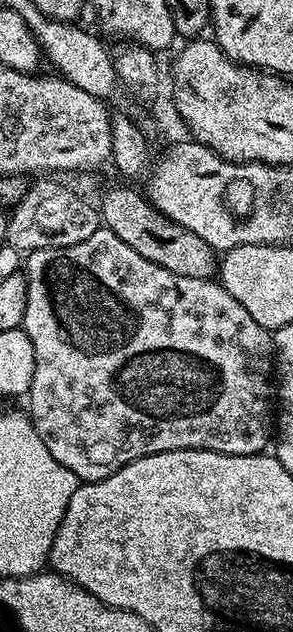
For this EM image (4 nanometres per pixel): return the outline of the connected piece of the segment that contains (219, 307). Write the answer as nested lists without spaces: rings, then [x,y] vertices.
[[[105,228],[87,240],[69,247],[34,250],[26,255],[27,299],[22,329],[33,340],[35,371],[29,401],[29,417],[49,456],[83,482],[100,482],[125,464],[166,450],[212,450],[229,456],[261,454],[273,438],[273,338],[218,281],[210,278],[177,276],[133,252],[125,240],[117,240]]]

